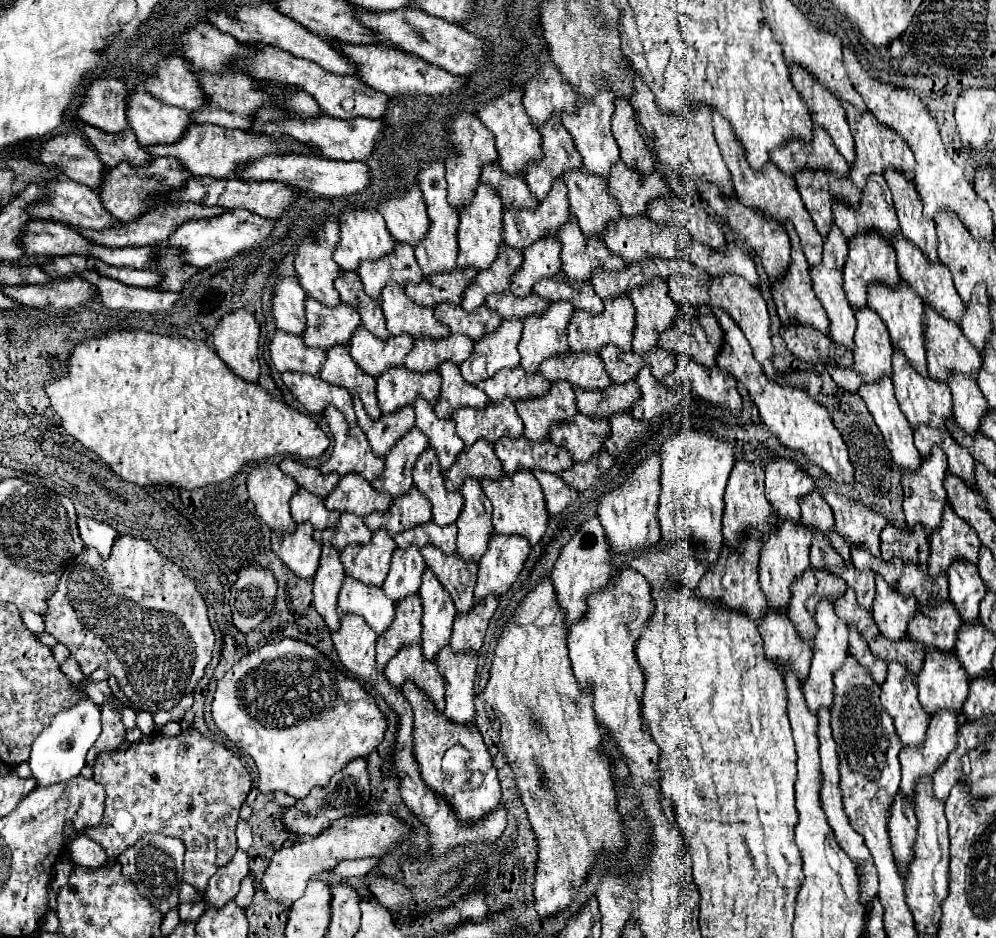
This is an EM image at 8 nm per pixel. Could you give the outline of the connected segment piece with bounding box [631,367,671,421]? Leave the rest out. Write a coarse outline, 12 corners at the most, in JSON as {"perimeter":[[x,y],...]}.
{"perimeter":[[643,367],[635,383],[641,399],[631,407],[635,419],[649,421],[667,407],[671,389],[665,389]]}

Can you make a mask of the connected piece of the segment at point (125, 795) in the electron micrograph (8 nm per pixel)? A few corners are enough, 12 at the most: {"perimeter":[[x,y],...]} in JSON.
{"perimeter":[[197,729],[95,759],[109,861],[185,843],[199,893],[235,855],[251,775]]}

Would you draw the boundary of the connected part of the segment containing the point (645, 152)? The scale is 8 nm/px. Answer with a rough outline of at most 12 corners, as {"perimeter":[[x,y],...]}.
{"perimeter":[[615,97],[611,131],[621,159],[639,173],[653,171],[653,155],[637,131],[635,111]]}

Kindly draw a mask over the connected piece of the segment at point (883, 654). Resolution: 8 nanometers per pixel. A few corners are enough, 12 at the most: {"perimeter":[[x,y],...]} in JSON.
{"perimeter":[[881,633],[869,641],[875,657],[907,663],[917,677],[923,647],[907,635],[889,641]]}

